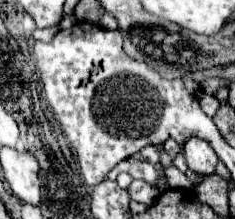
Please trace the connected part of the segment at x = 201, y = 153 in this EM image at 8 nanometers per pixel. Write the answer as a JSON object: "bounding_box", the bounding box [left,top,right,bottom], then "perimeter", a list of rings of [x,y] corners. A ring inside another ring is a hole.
{"bounding_box":[184,138,218,176],"perimeter":[[[190,138],[190,142],[184,144],[184,158],[188,168],[202,176],[214,174],[218,164],[218,156],[214,154],[214,148],[200,138]]]}

